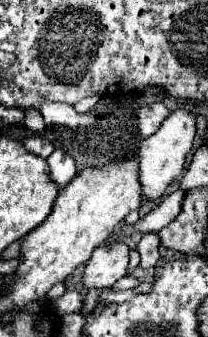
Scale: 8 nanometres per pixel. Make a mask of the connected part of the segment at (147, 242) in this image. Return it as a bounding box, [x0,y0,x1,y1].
[137,234,159,268]

